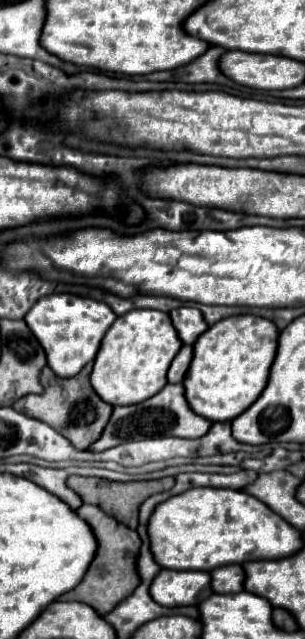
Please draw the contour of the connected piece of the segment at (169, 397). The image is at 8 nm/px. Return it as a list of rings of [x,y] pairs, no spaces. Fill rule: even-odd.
[[[167,384],[159,394],[155,394],[153,398],[147,398],[147,402],[139,402],[139,404],[131,404],[131,406],[115,406],[103,434],[87,450],[101,452],[101,450],[119,446],[123,442],[131,442],[131,440],[139,440],[139,438],[157,438],[157,436],[199,438],[209,428],[211,428],[211,422],[193,414],[193,410],[187,406],[183,384]]]

